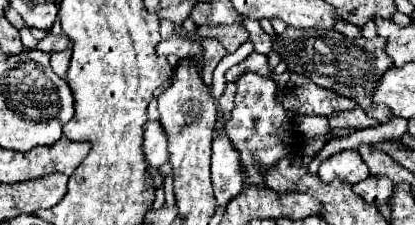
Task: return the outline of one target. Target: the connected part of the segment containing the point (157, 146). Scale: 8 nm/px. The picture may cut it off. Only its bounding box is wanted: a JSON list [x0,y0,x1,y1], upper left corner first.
[143,121,169,167]

